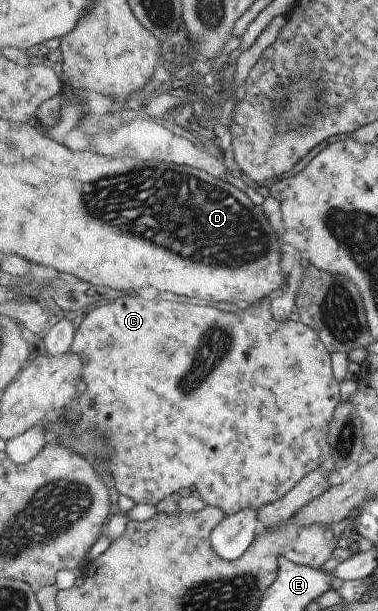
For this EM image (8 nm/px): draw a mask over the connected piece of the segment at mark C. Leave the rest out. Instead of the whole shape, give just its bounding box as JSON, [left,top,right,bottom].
[72,292,340,516]

